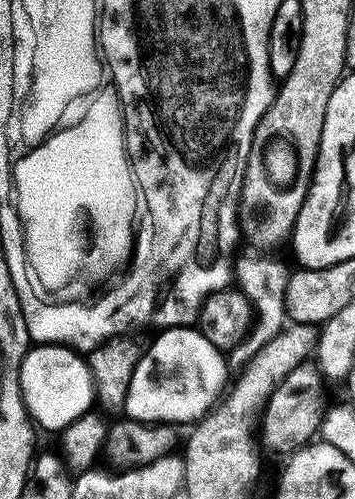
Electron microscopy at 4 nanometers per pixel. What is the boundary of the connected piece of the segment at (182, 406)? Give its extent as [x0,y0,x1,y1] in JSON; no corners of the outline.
[125,326,227,424]

